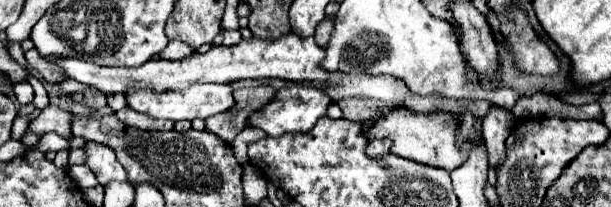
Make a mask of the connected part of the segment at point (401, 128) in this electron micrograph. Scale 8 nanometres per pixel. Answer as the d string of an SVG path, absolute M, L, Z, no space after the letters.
M397 109L389 115L383 115L381 121L375 119L373 125L367 131L367 137L387 137L393 141L393 153L403 157L403 159L411 159L417 161L421 165L429 165L429 167L439 167L445 169L447 173L451 173L455 167L459 167L469 153L469 145L463 145L463 149L459 151L455 145L455 135L457 135L457 119L453 113L413 113L409 109Z

